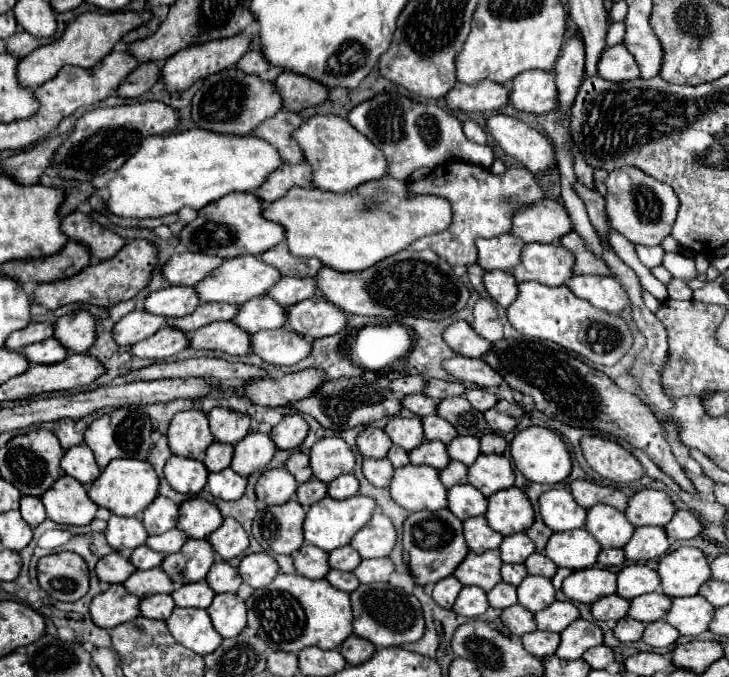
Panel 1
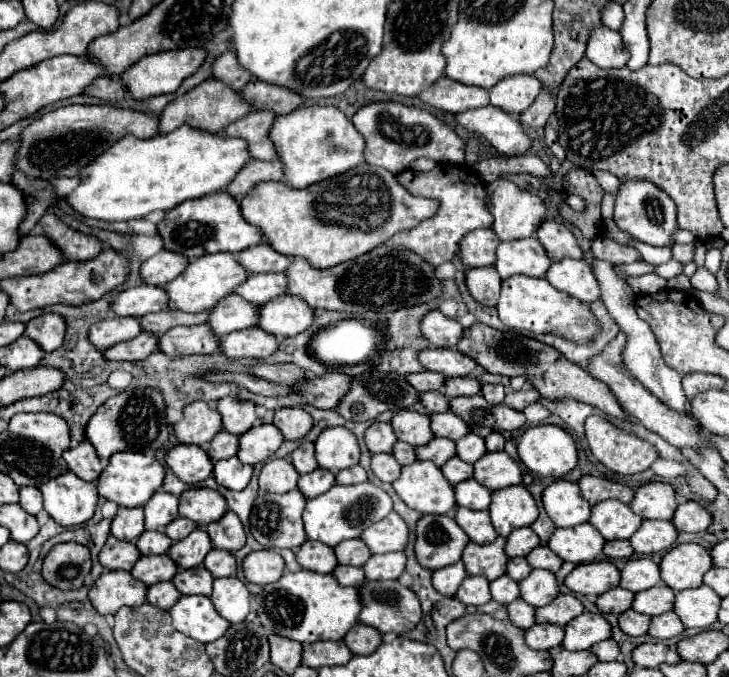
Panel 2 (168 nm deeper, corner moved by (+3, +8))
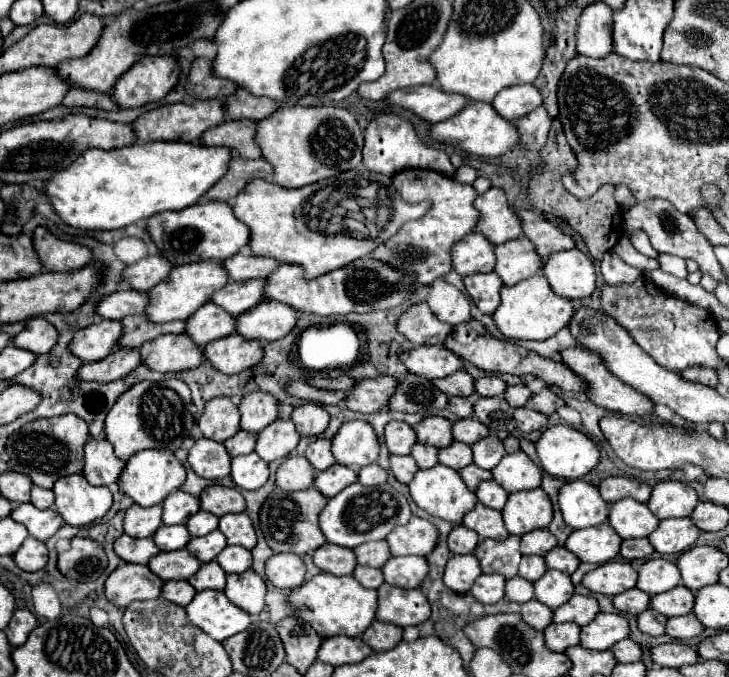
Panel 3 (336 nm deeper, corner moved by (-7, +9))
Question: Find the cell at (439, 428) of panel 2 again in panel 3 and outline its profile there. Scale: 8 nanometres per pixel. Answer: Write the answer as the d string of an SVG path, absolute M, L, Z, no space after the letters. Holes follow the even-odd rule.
M460 419L458 423L454 423L452 433L454 433L456 441L472 445L472 443L488 437L488 427L480 425L476 419Z

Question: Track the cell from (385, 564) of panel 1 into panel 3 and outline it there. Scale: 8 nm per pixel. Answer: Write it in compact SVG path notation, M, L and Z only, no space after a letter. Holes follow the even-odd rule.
M390 557L382 567L382 573L390 585L416 589L428 575L428 561L420 557Z

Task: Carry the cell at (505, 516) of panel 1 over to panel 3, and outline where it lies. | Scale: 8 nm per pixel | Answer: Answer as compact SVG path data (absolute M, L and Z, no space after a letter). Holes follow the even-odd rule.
M542 489L512 493L502 509L510 535L524 535L532 529L546 529L552 521L552 503Z

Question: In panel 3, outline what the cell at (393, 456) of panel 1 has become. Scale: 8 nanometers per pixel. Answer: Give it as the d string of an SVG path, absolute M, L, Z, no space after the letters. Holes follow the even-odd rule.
M416 443L412 447L412 457L416 459L420 469L430 469L430 467L434 467L438 463L438 449L432 447L432 445Z

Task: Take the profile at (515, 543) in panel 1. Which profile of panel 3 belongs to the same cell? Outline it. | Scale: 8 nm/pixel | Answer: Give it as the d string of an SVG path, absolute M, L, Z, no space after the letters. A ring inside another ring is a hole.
M536 529L522 537L522 555L546 555L558 545L556 537L548 529Z

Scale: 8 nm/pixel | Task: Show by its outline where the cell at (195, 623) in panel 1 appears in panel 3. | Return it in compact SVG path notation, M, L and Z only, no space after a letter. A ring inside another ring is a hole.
M200 591L186 607L188 619L216 641L224 641L250 627L250 615L228 601L224 591Z

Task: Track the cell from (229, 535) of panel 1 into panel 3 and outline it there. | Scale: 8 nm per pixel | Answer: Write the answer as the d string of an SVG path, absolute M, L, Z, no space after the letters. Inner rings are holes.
M228 513L220 517L220 531L226 535L228 545L242 545L246 549L254 549L256 545L256 533L246 513Z

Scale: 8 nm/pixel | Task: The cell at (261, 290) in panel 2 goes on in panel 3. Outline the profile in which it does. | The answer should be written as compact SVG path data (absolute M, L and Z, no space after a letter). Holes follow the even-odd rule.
M252 279L244 283L226 283L222 289L212 293L210 303L222 307L230 315L240 315L240 311L248 311L248 307L254 307L262 301L260 287L264 287L262 279Z

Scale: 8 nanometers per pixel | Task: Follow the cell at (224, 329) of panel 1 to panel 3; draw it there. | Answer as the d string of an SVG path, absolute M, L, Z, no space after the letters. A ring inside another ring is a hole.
M184 333L164 335L154 341L148 341L140 347L142 363L158 373L180 373L186 369L196 369L200 359L200 349L196 343L188 343Z

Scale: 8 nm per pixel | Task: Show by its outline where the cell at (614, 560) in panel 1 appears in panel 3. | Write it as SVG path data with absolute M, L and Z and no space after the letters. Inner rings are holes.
M628 539L628 541L622 541L620 555L626 561L632 561L632 559L648 559L652 553L654 553L654 547L650 545L648 539Z

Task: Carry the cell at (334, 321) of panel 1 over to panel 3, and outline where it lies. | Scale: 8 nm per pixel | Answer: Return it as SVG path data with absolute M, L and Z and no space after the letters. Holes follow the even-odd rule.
M260 301L252 309L240 313L236 317L236 333L244 339L256 341L276 341L288 335L296 325L296 311L292 307L284 307L282 303Z

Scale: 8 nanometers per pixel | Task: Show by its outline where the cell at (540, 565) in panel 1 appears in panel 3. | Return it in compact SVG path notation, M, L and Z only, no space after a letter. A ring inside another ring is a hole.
M554 547L544 559L546 559L548 569L558 569L568 575L572 575L580 565L580 559L572 551L568 551L566 547Z

